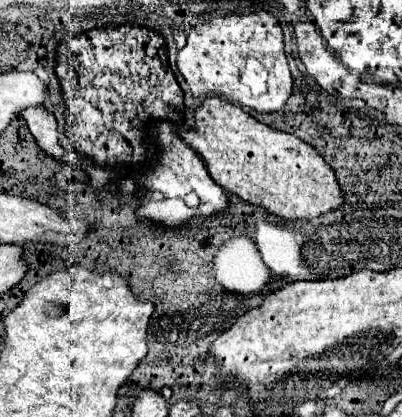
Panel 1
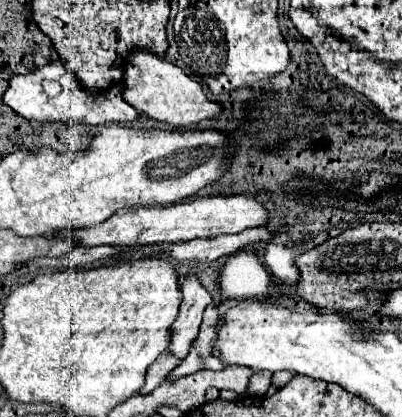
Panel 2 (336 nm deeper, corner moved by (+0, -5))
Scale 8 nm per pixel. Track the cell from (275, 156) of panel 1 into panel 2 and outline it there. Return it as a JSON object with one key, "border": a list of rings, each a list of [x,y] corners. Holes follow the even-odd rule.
{"border":[[[143,49],[131,51],[125,61],[123,99],[137,111],[149,115],[151,119],[173,125],[177,129],[197,125],[199,121],[217,117],[221,113],[221,105],[209,101],[197,81],[189,79],[177,65],[169,63],[167,59]]]}

